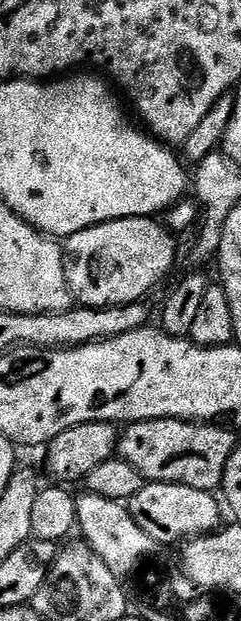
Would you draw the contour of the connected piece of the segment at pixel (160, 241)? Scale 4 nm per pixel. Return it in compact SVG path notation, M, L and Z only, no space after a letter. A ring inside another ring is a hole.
M148 216L109 220L72 234L65 241L64 255L75 301L87 308L139 303L173 270L178 256L173 239L165 223Z

